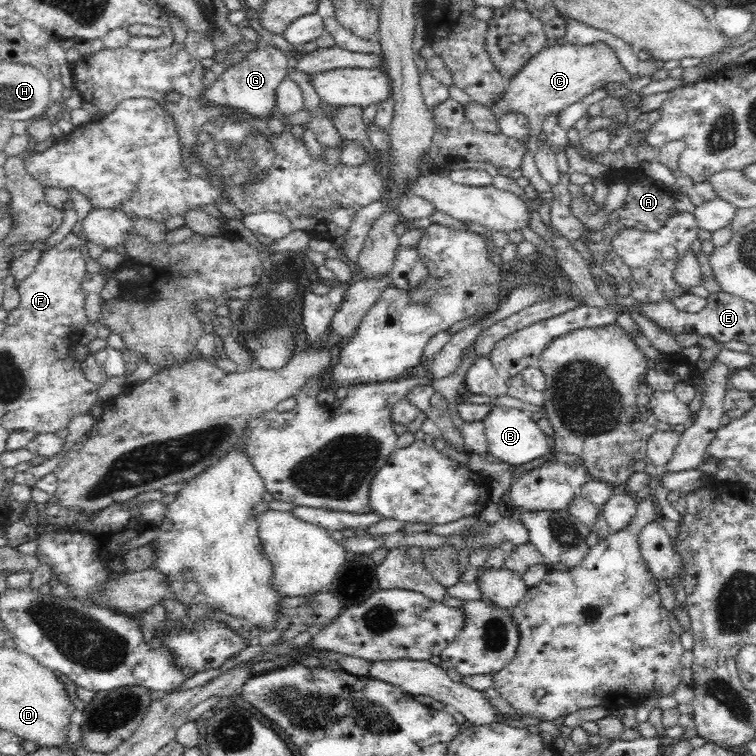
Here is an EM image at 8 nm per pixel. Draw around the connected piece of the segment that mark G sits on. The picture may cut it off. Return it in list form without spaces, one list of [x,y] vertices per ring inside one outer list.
[[[268,44],[258,45],[258,48],[254,49],[246,54],[242,62],[228,67],[212,86],[205,87],[201,94],[201,100],[204,104],[237,108],[260,120],[267,121],[272,116],[280,118],[277,116],[276,90],[280,82],[287,76],[289,58],[278,48]]]

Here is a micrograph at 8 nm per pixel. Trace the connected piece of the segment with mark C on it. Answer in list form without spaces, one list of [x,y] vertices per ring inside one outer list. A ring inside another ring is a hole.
[[[594,42],[584,46],[570,43],[546,46],[524,65],[514,78],[510,78],[504,92],[493,101],[492,110],[497,116],[510,111],[528,117],[530,125],[528,150],[522,158],[520,169],[522,176],[527,177],[539,193],[551,191],[551,185],[542,178],[534,160],[544,117],[551,114],[558,115],[567,106],[572,106],[585,96],[604,88],[604,84],[608,82],[628,83],[631,78],[632,75],[624,69],[614,50],[604,42]]]

